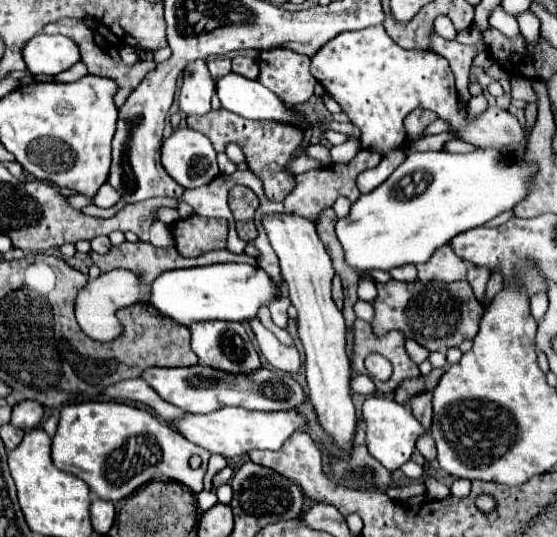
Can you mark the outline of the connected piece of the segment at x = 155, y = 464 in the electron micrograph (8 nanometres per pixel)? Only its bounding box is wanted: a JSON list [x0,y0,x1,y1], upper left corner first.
[52,402,210,502]

